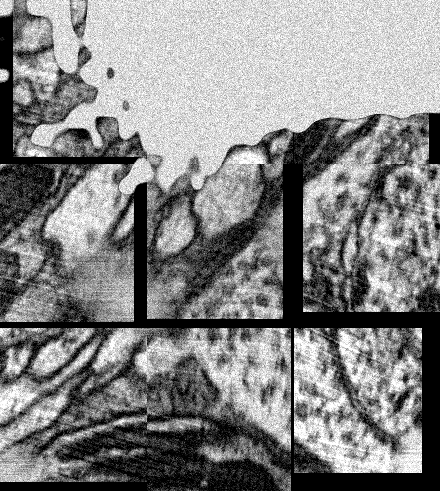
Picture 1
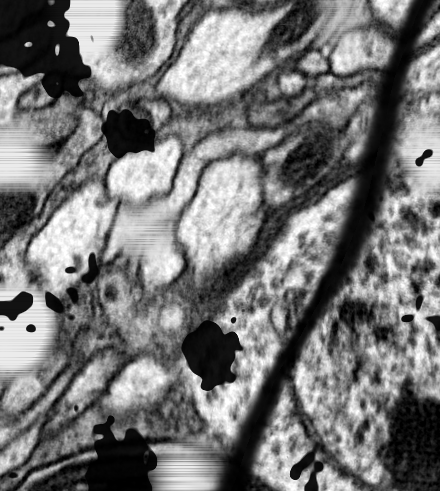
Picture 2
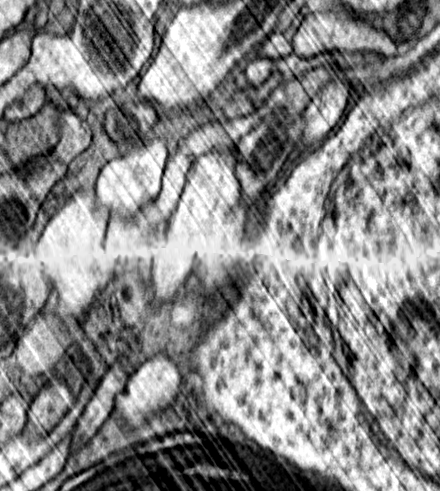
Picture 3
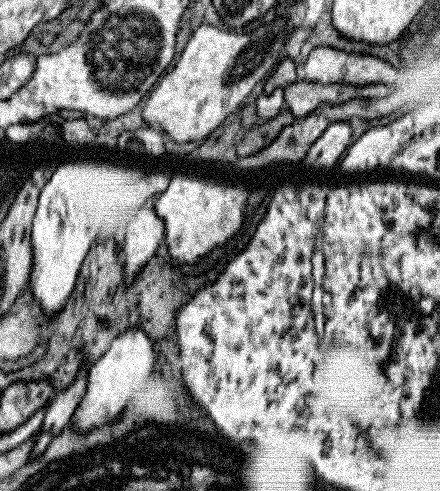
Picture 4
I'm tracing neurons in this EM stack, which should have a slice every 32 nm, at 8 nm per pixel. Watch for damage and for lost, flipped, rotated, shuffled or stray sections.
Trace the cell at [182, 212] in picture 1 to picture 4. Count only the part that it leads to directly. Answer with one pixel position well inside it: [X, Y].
[142, 238]

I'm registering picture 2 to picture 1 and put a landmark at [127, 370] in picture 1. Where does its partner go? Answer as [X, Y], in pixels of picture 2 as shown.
[102, 399]

